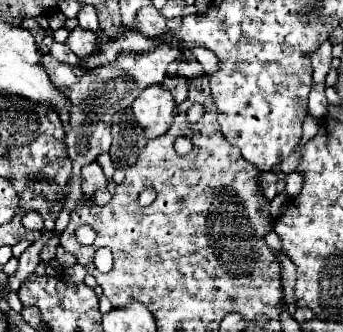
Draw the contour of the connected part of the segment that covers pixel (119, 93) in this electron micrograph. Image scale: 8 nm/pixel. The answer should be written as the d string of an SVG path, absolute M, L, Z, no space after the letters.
M162 43L160 47L156 47L156 49L150 51L150 53L120 53L116 61L92 69L92 71L86 75L86 79L82 79L80 83L76 83L76 87L70 87L70 89L68 89L68 97L72 99L72 103L76 103L76 115L70 115L72 131L68 131L68 135L66 135L68 157L70 157L72 163L74 163L74 169L72 169L72 185L70 185L70 191L72 191L72 193L70 193L70 197L68 197L66 201L66 206L60 212L60 215L56 220L53 230L54 233L56 233L56 237L50 239L41 251L40 257L42 261L44 260L44 262L48 262L55 258L57 248L60 246L60 238L58 236L60 236L67 227L70 221L70 214L74 211L74 207L76 207L76 203L78 203L78 199L80 199L80 191L82 191L82 189L80 189L80 185L82 185L82 167L88 165L88 163L92 163L92 161L96 161L98 155L108 153L108 149L110 149L110 141L112 141L112 137L110 137L112 115L118 113L118 111L122 111L122 109L126 109L126 107L128 107L128 105L130 105L130 103L132 103L132 101L142 93L142 89L146 89L148 85L164 81L168 65L174 63L180 55L182 55L182 51L180 51L178 47L172 47L172 45L166 45L166 43Z

